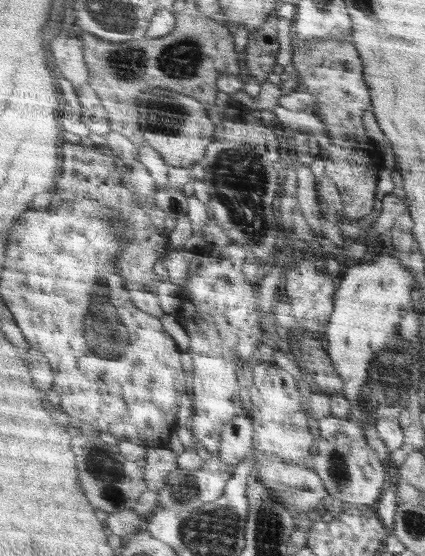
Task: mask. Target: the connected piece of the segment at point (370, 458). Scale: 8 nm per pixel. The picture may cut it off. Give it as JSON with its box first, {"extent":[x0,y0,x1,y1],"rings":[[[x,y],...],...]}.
{"extent":[314,416,392,511],"rings":[[[336,416],[322,419],[316,427],[319,440],[316,446],[314,468],[323,478],[326,490],[331,496],[346,503],[355,503],[364,510],[371,511],[384,494],[385,483],[392,479],[379,459],[379,453],[369,445],[364,428],[357,421]]]}

